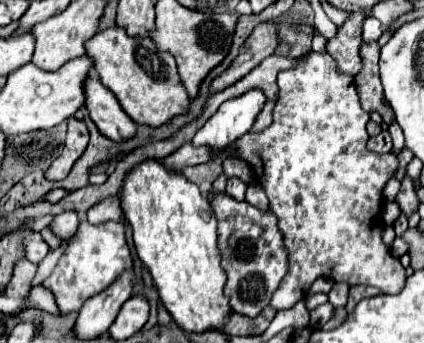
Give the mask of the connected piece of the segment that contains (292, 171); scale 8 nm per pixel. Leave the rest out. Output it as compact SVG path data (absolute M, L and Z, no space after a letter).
M307 52L301 60L297 60L295 66L291 66L289 70L283 70L279 72L277 76L277 84L279 84L279 96L277 96L277 102L275 102L275 108L273 108L273 122L269 128L265 128L263 132L259 134L245 134L243 138L239 138L235 144L233 144L233 150L231 150L231 158L239 158L243 162L247 162L259 184L263 186L267 198L269 198L269 204L271 204L271 210L273 214L277 216L277 226L283 234L283 242L285 242L285 248L287 248L287 260L289 260L289 270L285 274L285 278L281 280L279 288L275 290L273 298L271 298L271 306L275 310L285 310L285 308L291 308L295 306L301 298L305 298L305 294L309 292L311 284L317 280L317 278L327 278L327 280L333 280L333 282L347 282L349 286L355 286L355 284L363 284L363 286L377 286L379 290L383 290L385 294L397 294L403 290L405 286L407 274L405 268L401 266L401 262L397 258L391 256L389 248L385 246L383 242L383 218L381 218L381 212L383 212L383 188L385 184L393 178L395 170L397 170L397 154L395 152L389 152L389 154L377 154L377 152L371 152L367 150L367 140L369 140L369 134L365 130L365 124L369 122L369 112L365 112L359 104L359 96L357 96L357 90L355 90L355 82L353 82L353 76L349 74L341 74L339 72L339 66L337 62L327 54L327 52Z

